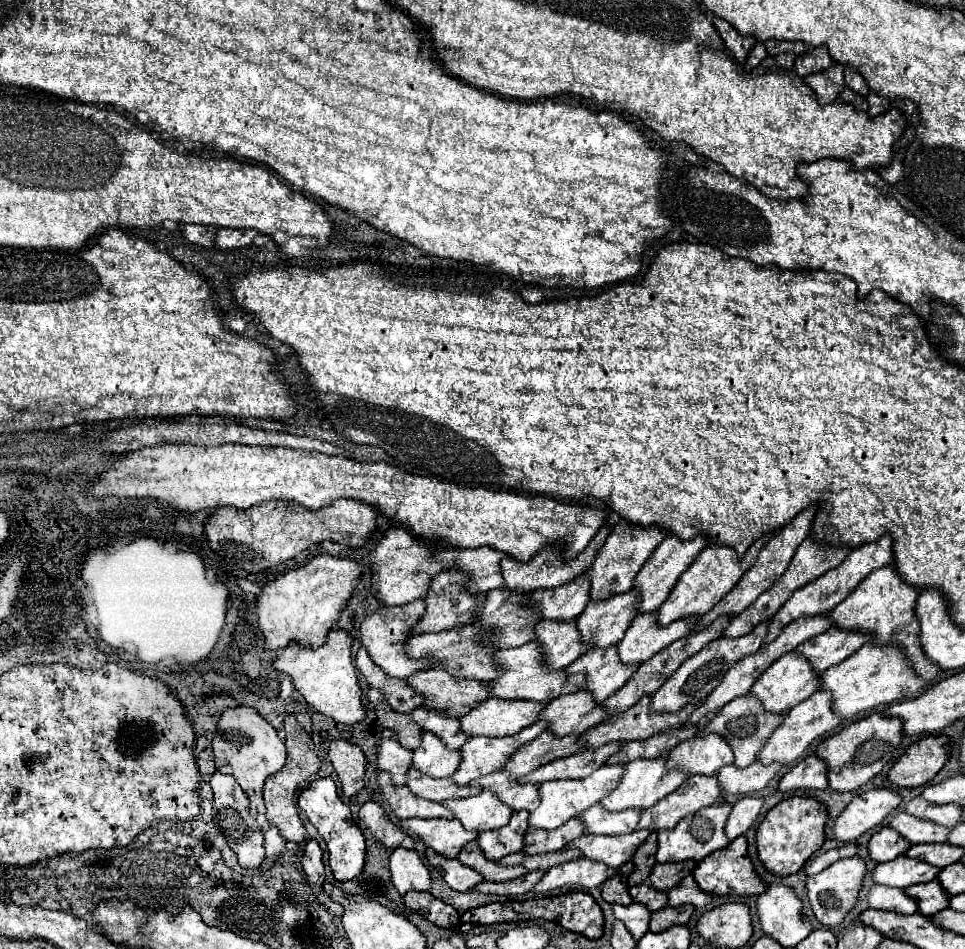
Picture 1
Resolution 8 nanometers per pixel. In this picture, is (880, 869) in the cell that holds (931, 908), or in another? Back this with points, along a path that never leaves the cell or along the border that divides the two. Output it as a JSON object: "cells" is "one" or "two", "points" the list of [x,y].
{"cells":"two","points":[[904,889],[908,888],[909,886],[914,886],[915,884],[932,882],[933,880],[937,879]]}

